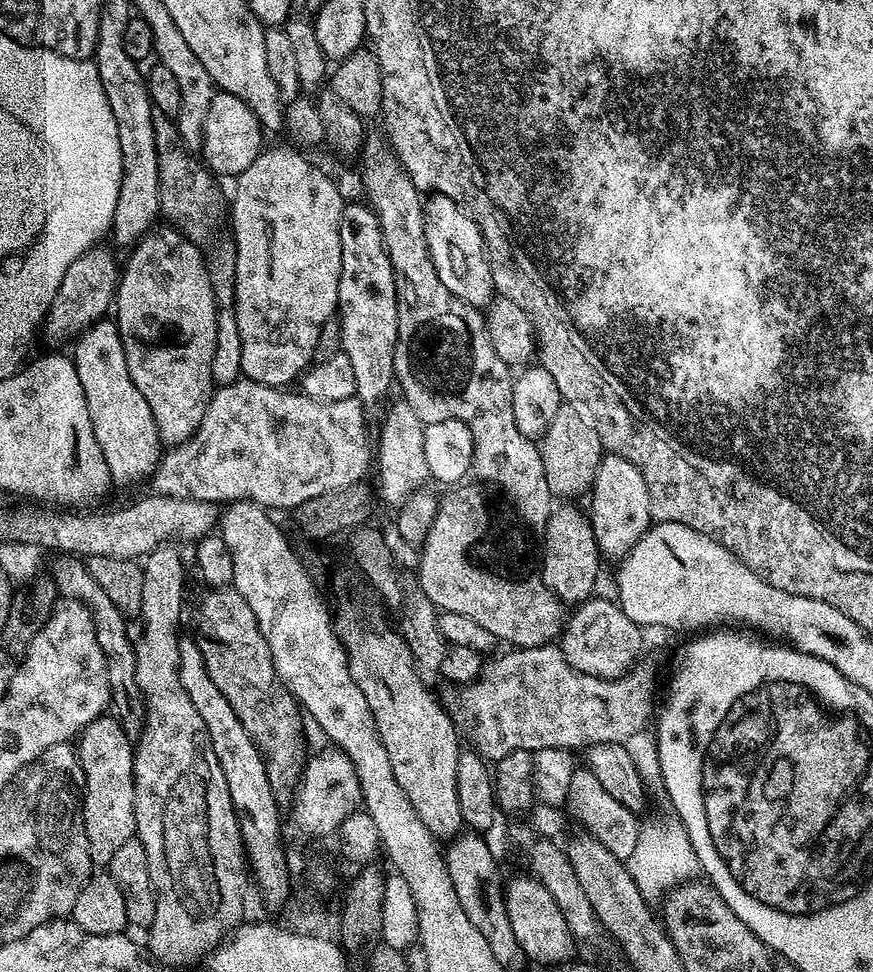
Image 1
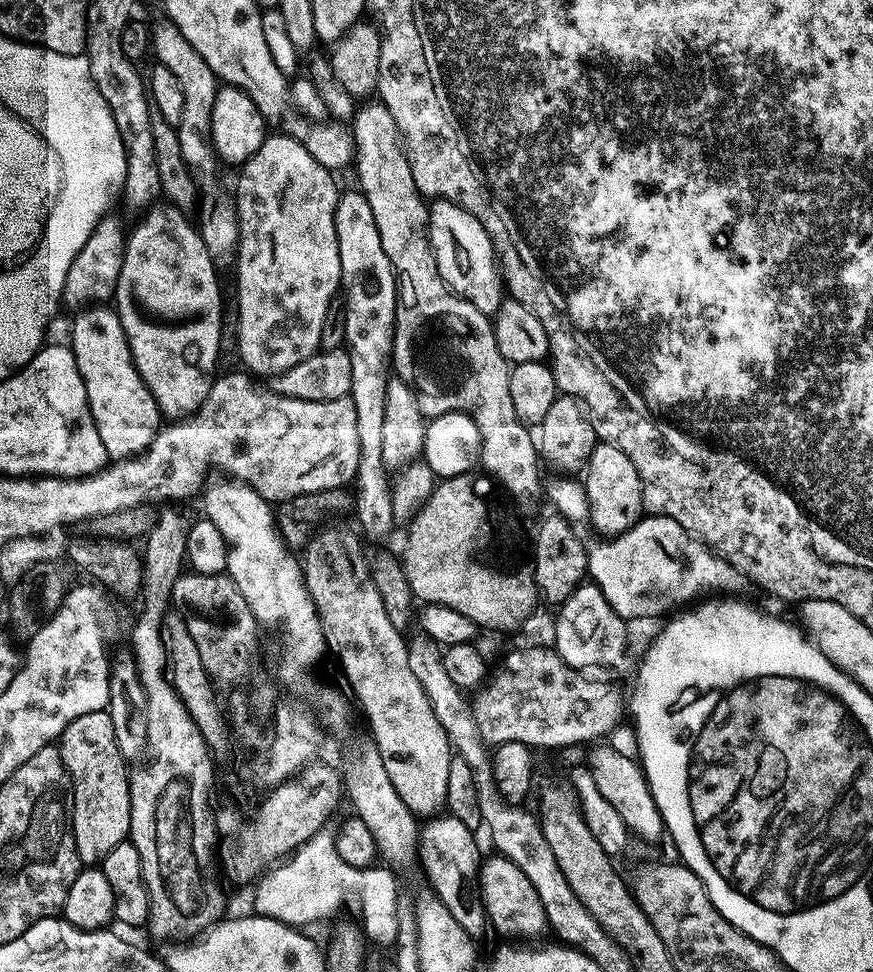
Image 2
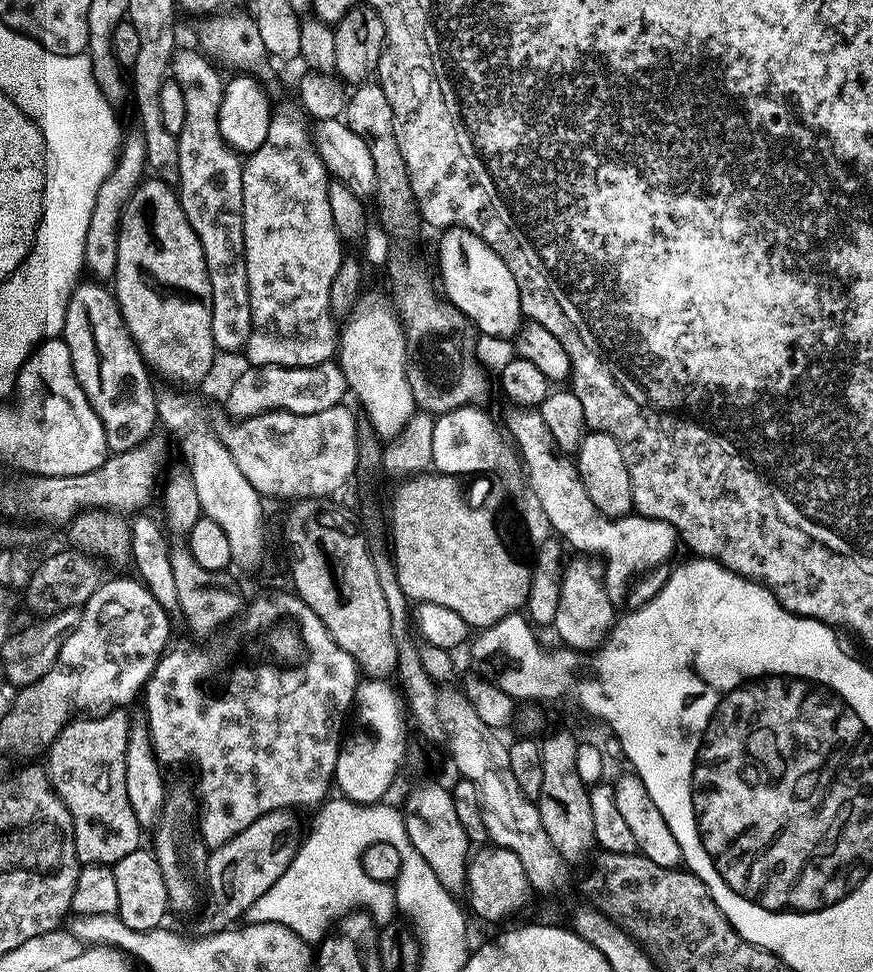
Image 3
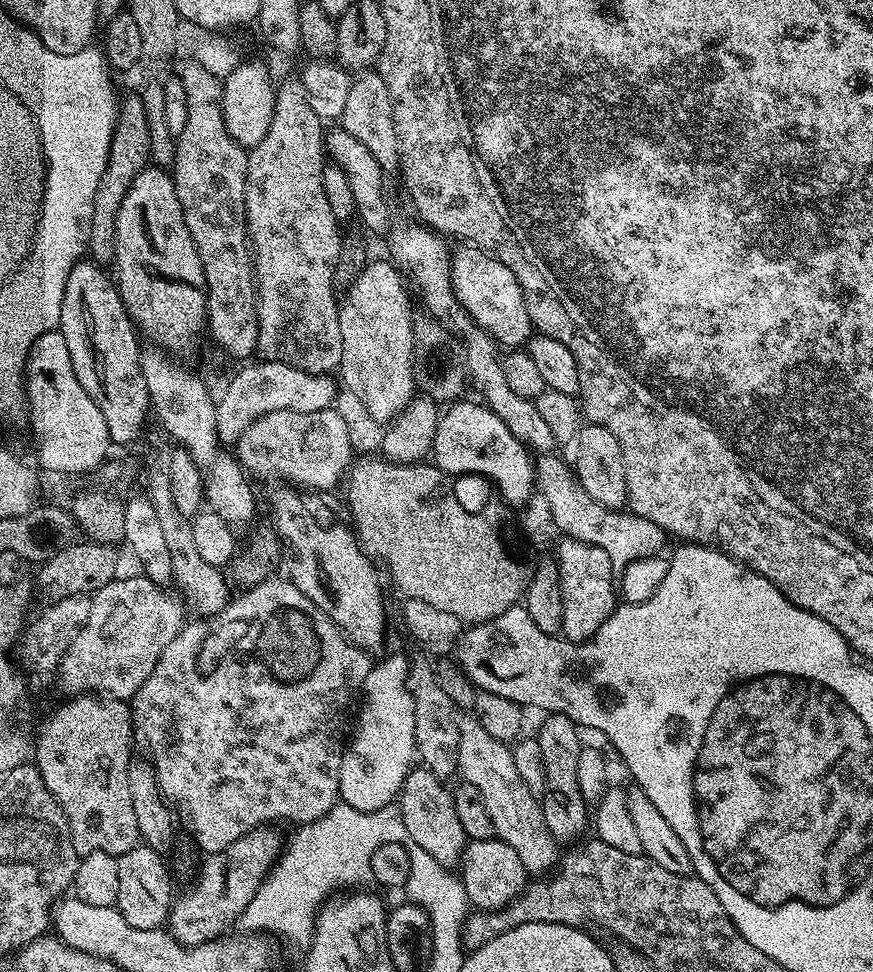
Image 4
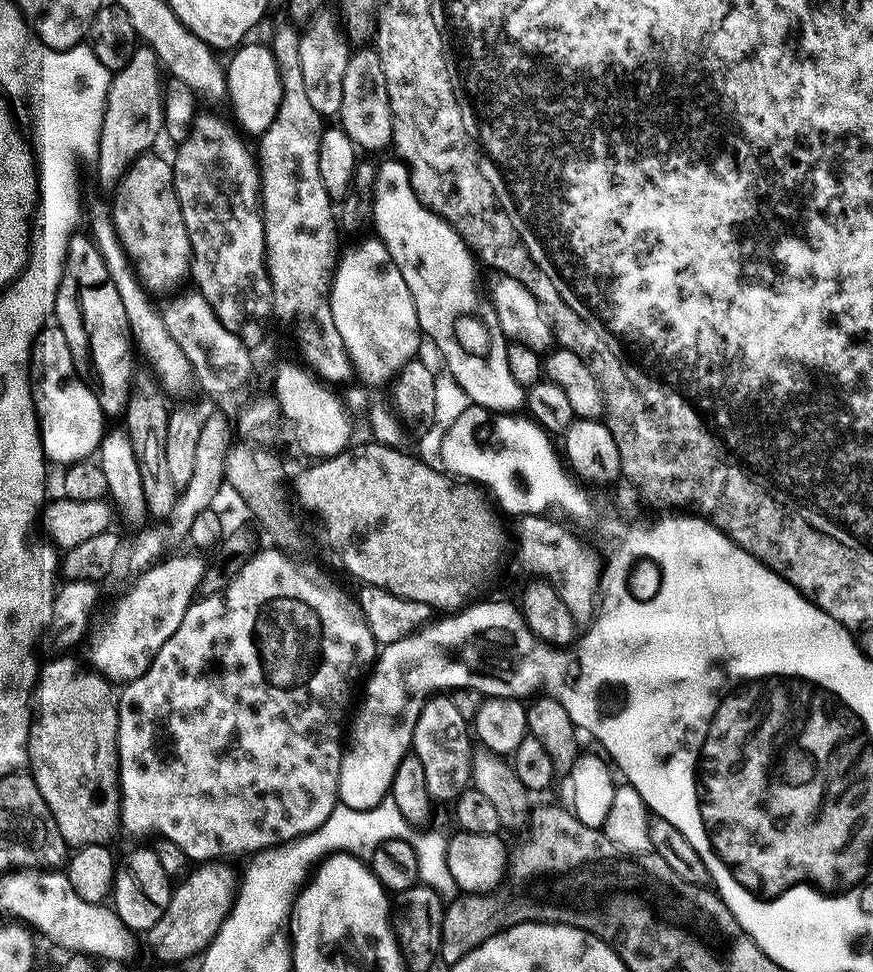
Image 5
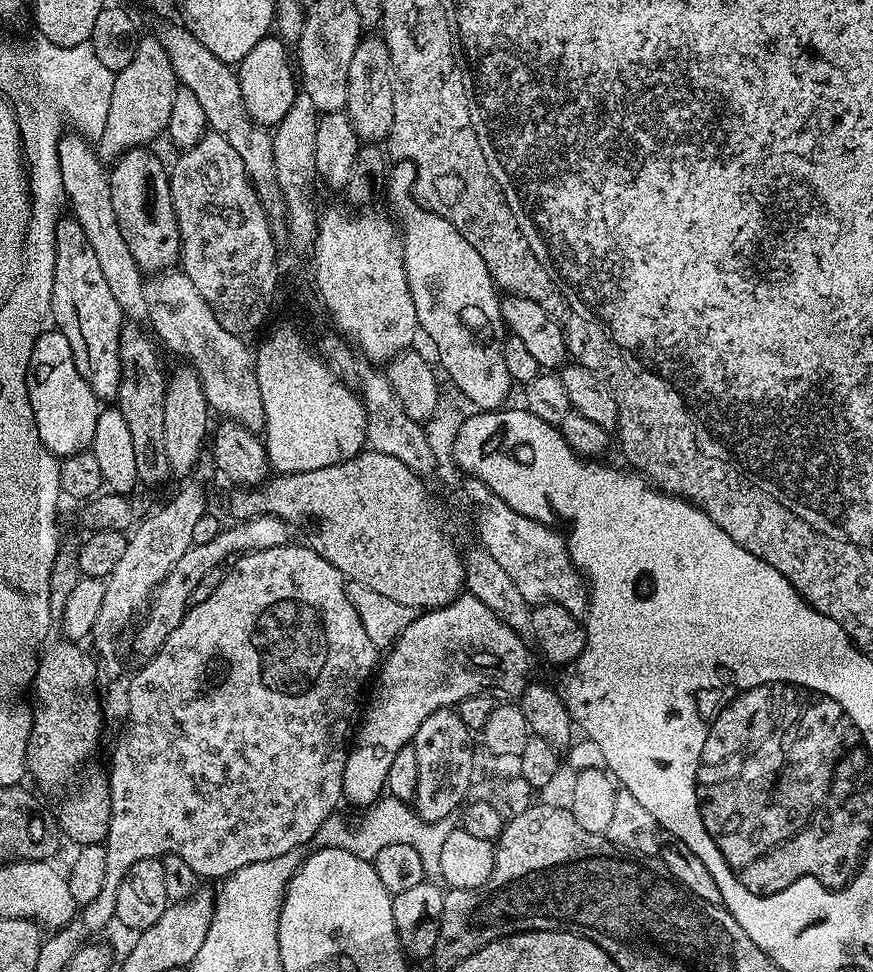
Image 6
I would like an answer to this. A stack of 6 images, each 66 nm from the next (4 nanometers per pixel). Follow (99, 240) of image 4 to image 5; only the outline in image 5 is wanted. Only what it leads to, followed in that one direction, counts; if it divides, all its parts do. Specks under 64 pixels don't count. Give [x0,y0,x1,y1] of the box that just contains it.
[94,47,164,190]

